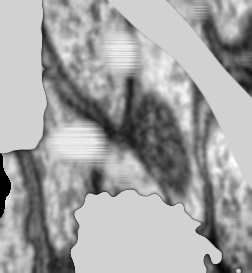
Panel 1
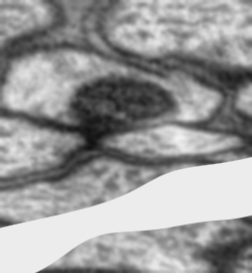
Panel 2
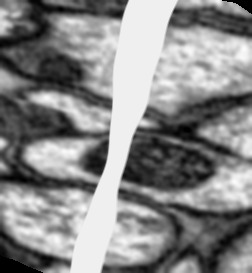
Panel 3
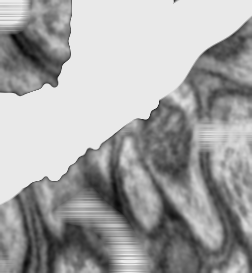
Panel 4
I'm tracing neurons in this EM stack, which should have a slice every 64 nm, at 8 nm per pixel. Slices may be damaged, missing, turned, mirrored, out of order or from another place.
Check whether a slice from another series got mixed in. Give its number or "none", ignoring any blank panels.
none

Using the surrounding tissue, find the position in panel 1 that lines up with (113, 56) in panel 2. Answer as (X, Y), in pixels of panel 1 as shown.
(197, 127)

